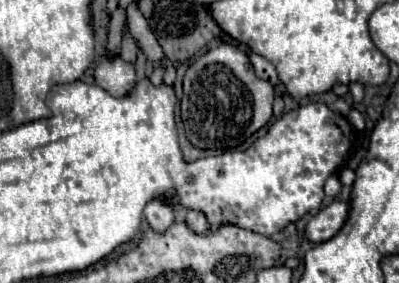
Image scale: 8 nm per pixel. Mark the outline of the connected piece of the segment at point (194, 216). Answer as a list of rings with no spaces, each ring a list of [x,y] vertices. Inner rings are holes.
[[[188,210],[185,221],[198,234],[207,232],[210,227],[204,213],[196,210]]]

